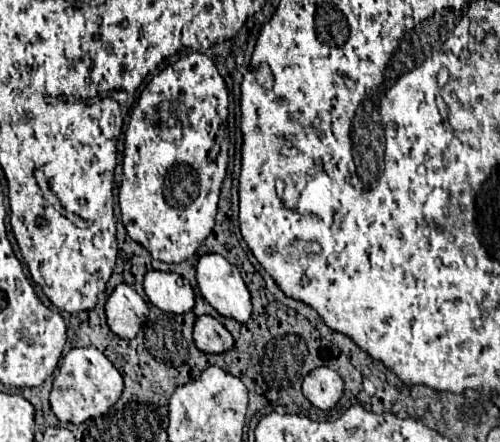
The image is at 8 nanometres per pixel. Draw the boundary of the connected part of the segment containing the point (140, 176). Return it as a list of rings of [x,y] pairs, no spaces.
[[[191,52],[155,74],[131,112],[131,120],[125,132],[123,180],[119,190],[121,220],[131,240],[147,248],[155,260],[165,264],[179,264],[189,260],[213,230],[219,188],[227,171],[229,148],[229,138],[226,137],[221,151],[215,154],[217,134],[221,128],[226,127],[228,106],[228,88],[219,76],[213,60],[205,54]]]

